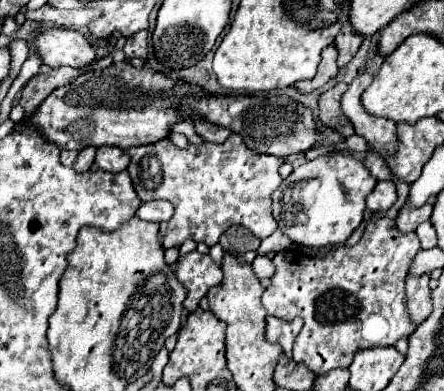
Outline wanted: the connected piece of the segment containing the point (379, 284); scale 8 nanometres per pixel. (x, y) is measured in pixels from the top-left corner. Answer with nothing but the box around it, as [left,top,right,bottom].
[262,217,420,375]

